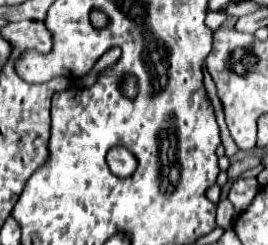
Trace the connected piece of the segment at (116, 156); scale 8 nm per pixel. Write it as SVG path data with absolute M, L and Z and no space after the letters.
M112 148L110 154L106 156L106 160L108 160L112 174L116 174L116 176L124 178L136 170L136 158L126 148Z

